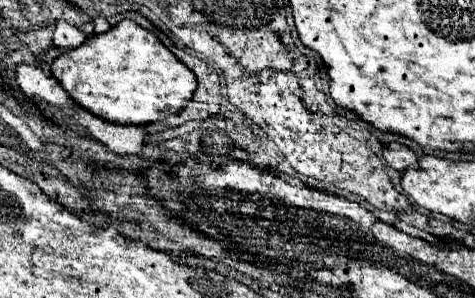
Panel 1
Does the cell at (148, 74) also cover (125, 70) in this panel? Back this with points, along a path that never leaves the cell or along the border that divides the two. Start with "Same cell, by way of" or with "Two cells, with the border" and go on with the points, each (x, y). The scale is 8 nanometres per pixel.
Same cell, by way of (135, 80)

